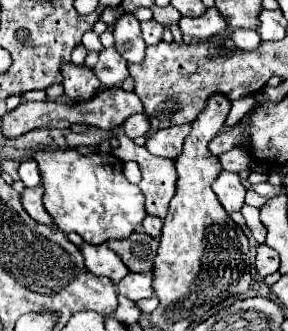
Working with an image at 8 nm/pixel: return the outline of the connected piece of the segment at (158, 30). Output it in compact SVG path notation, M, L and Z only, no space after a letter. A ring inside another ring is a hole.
M151 19L151 21L143 21L141 23L141 33L143 33L143 39L147 45L155 45L161 41L161 35L163 35L163 27Z

